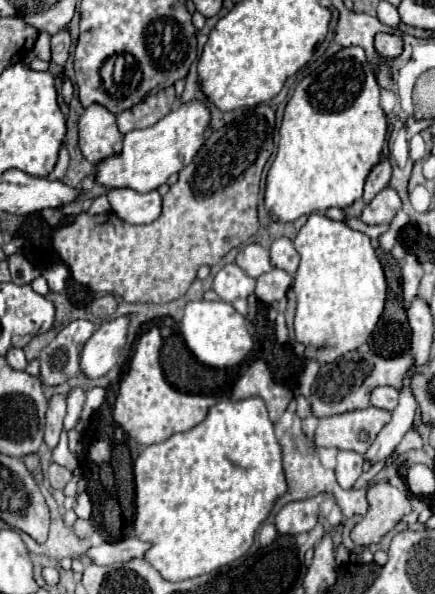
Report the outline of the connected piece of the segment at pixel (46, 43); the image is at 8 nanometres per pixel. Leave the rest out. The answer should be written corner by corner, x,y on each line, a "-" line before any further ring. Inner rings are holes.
40,33
34,51
36,51
36,55
38,55
42,61
48,61
48,63
50,63
50,39
48,39
48,37
50,37
48,33

